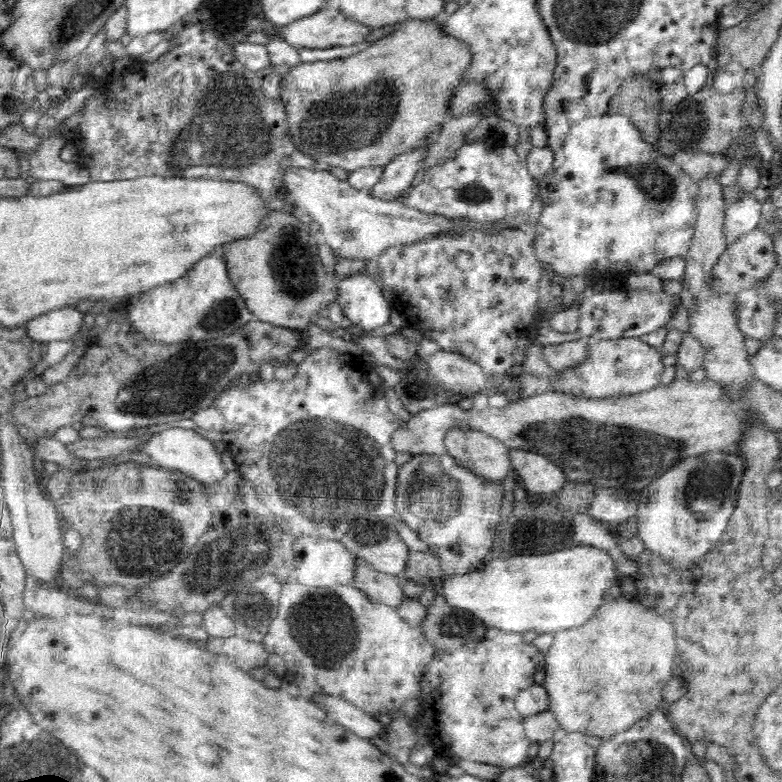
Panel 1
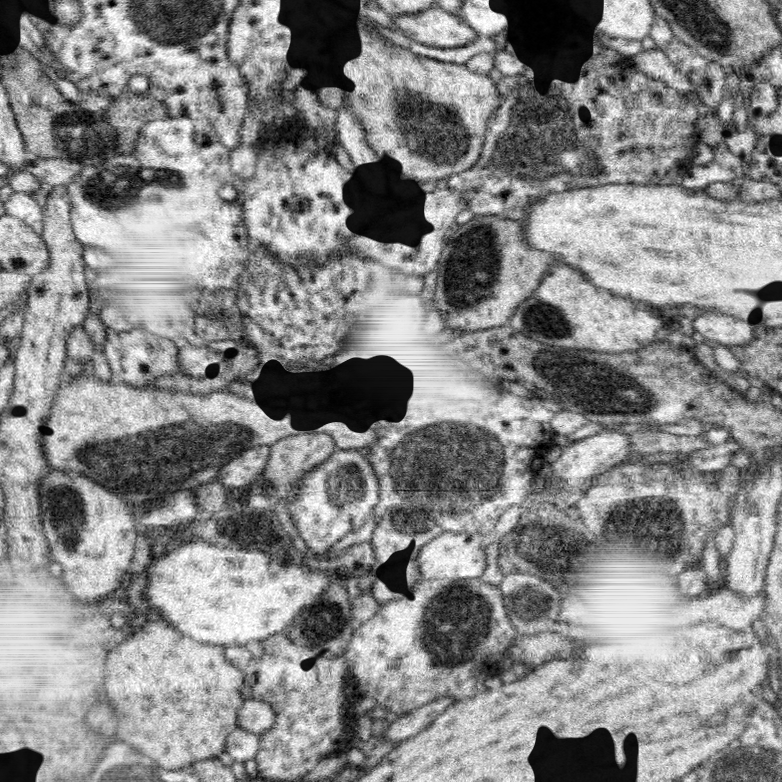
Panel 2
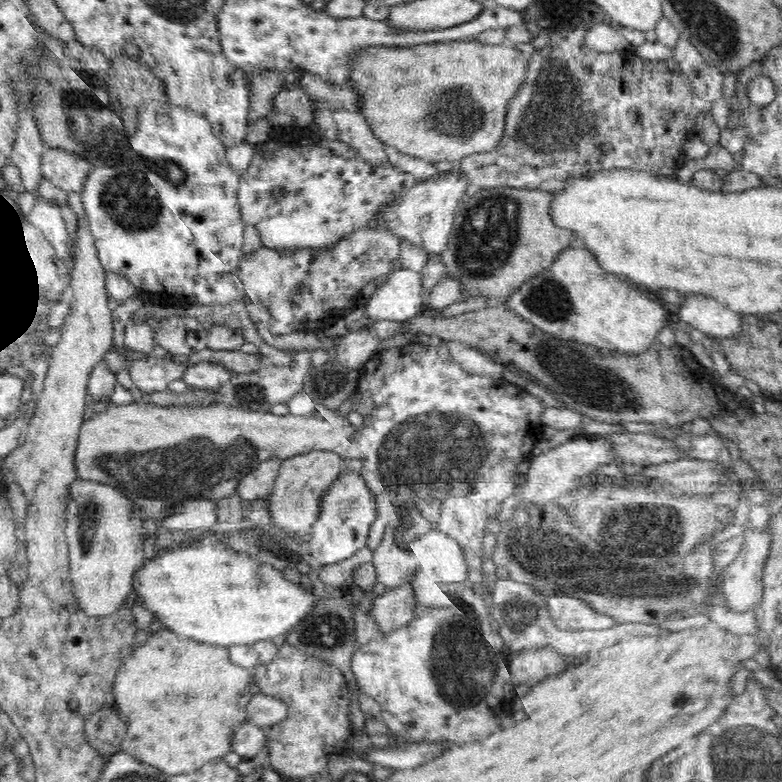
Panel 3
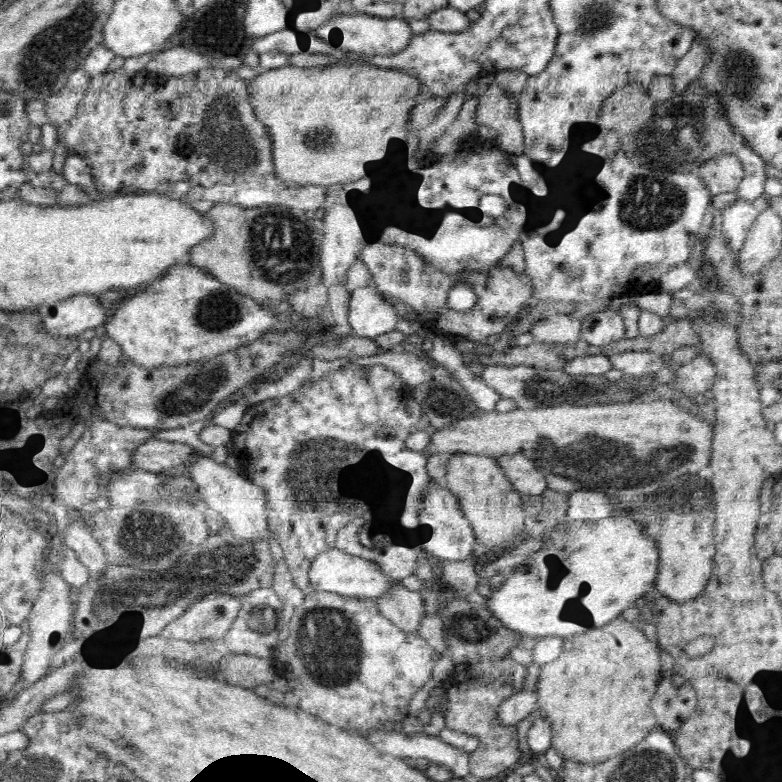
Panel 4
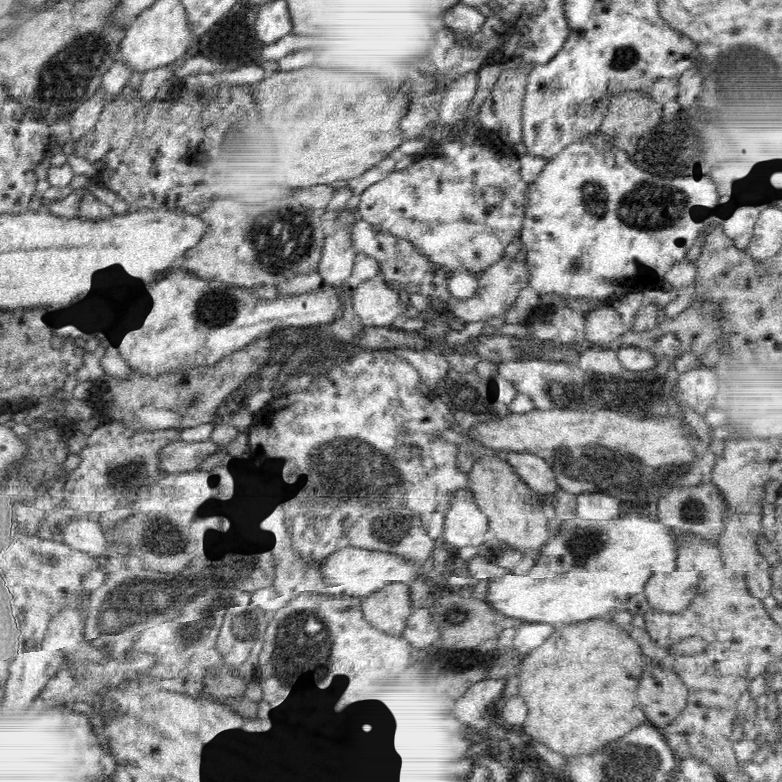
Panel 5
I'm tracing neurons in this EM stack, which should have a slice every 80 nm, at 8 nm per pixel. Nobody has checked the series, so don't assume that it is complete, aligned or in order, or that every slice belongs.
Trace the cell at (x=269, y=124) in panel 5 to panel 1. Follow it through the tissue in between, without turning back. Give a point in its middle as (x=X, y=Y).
(x=361, y=111)

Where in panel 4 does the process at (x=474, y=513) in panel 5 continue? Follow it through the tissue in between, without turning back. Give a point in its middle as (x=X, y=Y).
(x=445, y=534)

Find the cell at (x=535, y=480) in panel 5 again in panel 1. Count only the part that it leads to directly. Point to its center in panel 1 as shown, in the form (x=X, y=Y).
(x=535, y=474)

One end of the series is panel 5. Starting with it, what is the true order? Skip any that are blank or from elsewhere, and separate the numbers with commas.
5, 4, 3, 2, 1

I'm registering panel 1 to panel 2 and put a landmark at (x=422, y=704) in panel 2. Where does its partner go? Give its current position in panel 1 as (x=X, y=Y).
(x=359, y=710)

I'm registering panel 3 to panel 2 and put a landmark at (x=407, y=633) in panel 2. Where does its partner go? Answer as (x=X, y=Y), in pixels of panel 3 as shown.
(x=417, y=657)

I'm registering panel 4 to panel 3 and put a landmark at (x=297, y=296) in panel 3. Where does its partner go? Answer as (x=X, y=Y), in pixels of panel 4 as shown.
(x=466, y=305)

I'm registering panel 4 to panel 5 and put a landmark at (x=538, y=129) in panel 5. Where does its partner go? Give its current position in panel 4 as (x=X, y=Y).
(x=533, y=136)

